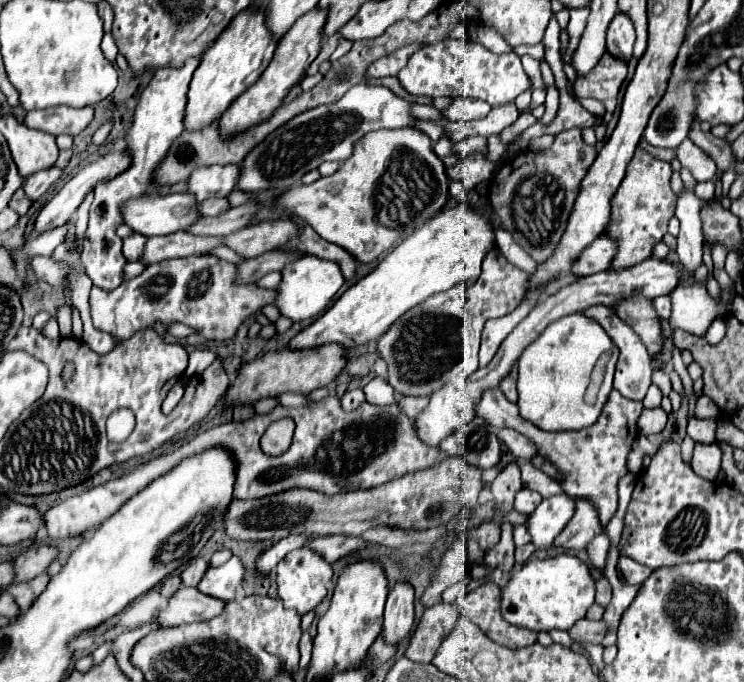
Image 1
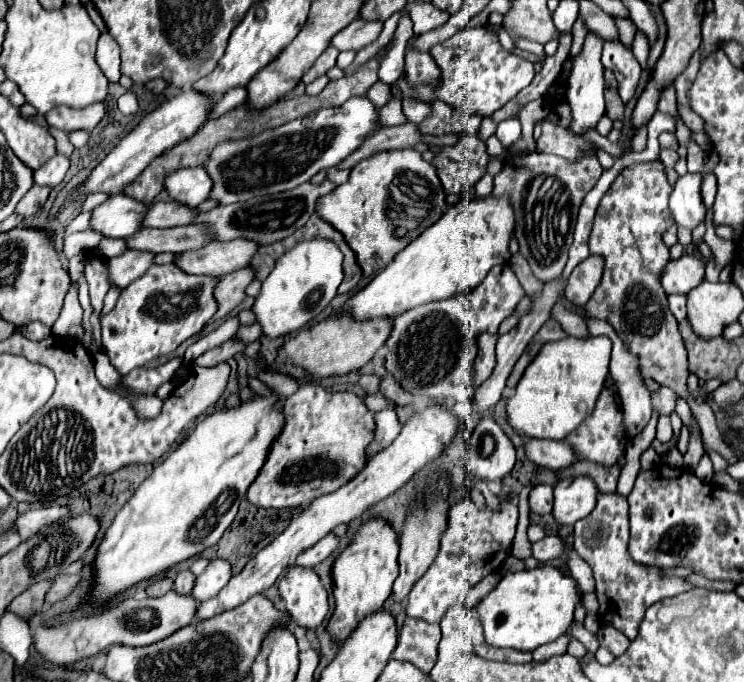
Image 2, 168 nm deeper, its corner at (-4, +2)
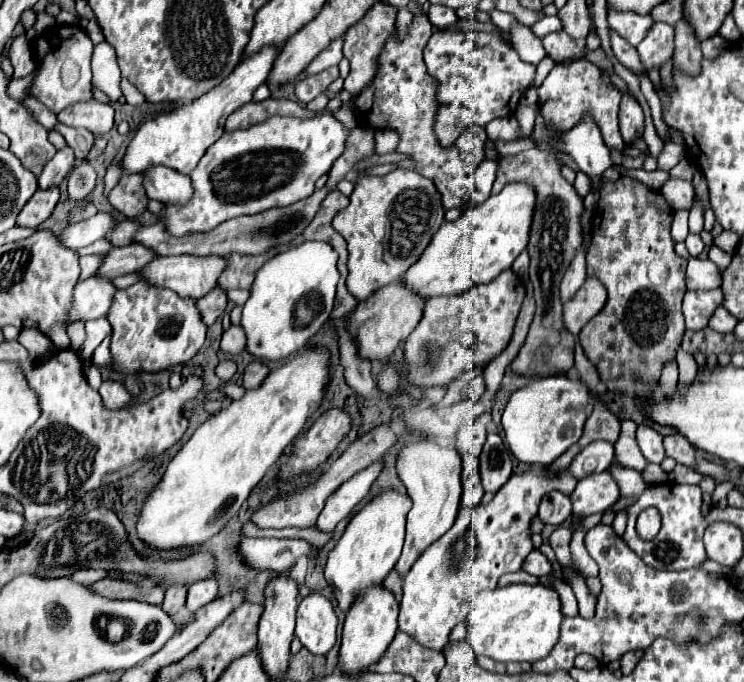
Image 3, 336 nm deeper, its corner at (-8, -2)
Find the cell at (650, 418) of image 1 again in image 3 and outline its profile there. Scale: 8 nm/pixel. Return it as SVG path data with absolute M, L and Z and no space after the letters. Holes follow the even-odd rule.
M668 434L664 436L664 450L666 450L666 456L672 456L676 458L680 464L686 464L686 466L694 466L694 448L688 444L688 440L682 436L682 434Z

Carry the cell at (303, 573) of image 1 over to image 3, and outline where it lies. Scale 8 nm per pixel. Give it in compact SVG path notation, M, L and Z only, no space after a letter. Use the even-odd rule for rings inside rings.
M312 592L300 600L296 610L296 638L312 654L328 654L336 642L338 618L328 598Z

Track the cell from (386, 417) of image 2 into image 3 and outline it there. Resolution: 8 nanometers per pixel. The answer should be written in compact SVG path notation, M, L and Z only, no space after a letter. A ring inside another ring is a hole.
M378 460L374 464L370 464L368 468L356 472L350 480L346 480L336 492L330 494L330 498L326 500L326 506L322 510L322 514L318 516L316 526L324 532L330 532L336 528L336 524L346 518L350 514L350 510L368 494L372 482L380 476L384 468L384 462Z

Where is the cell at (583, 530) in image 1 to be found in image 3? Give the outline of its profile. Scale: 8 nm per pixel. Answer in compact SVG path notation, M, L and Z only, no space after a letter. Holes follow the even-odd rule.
M534 548L534 550L528 554L528 558L524 560L522 570L526 570L528 574L534 574L534 576L538 576L538 578L544 578L544 576L548 576L548 574L552 572L552 562L550 562L540 550Z

